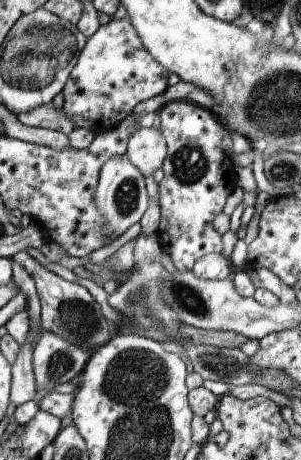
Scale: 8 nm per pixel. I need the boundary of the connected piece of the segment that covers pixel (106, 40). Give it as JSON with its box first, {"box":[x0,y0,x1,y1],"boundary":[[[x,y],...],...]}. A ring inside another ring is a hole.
{"box":[62,17,169,134],"boundary":[[[113,17],[87,39],[79,63],[73,68],[72,75],[64,86],[62,109],[75,123],[75,127],[103,134],[129,116],[141,101],[161,95],[168,87],[169,73],[145,49],[133,23],[127,17]]]}

